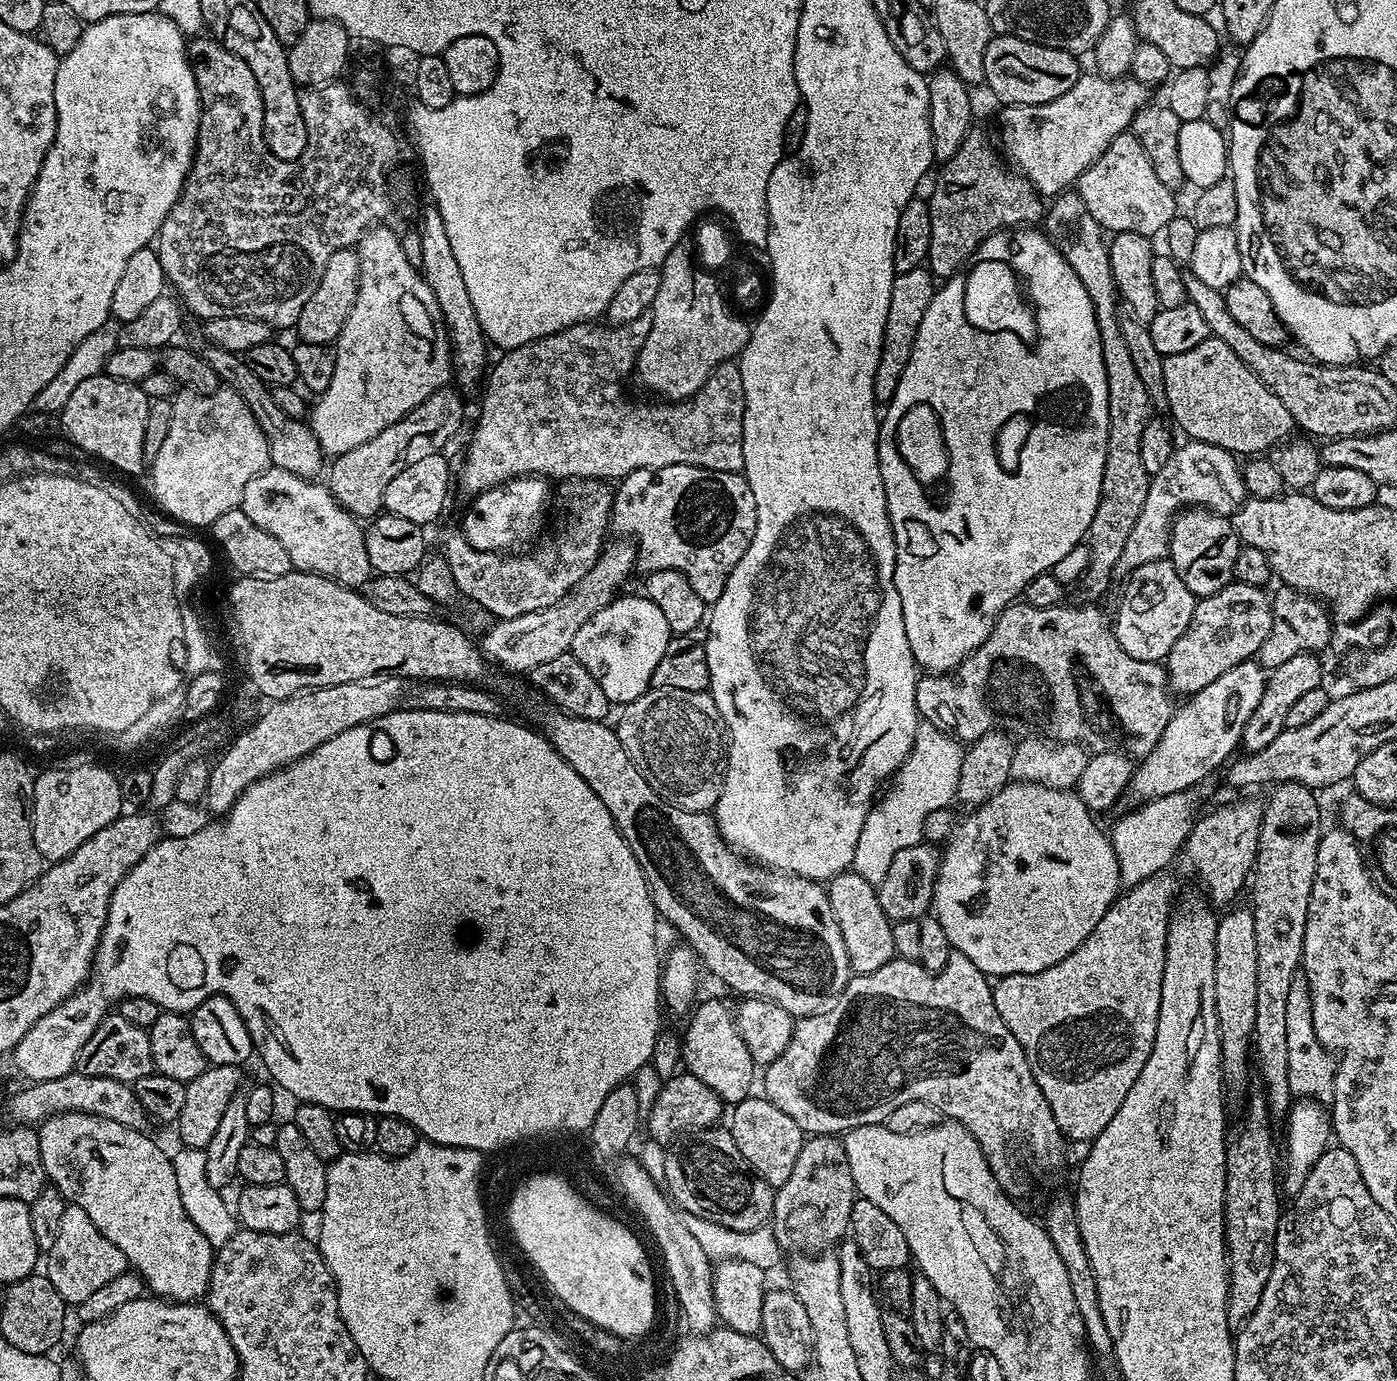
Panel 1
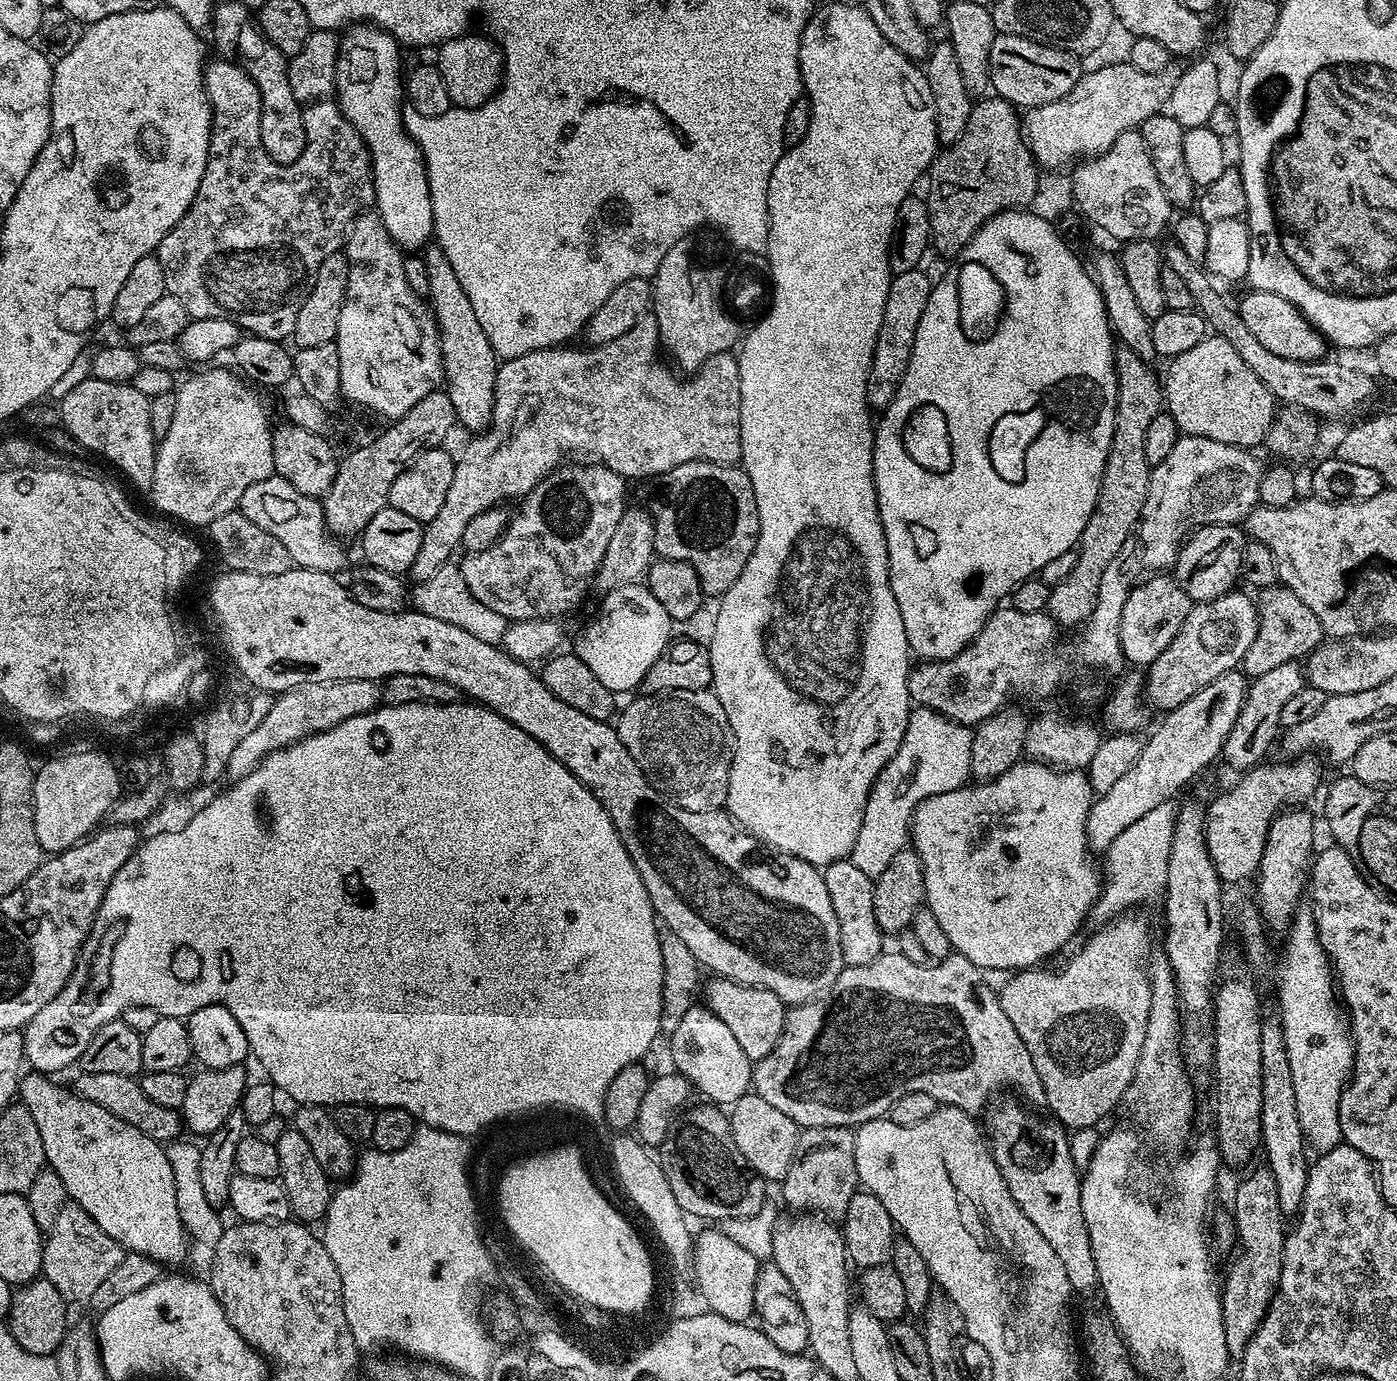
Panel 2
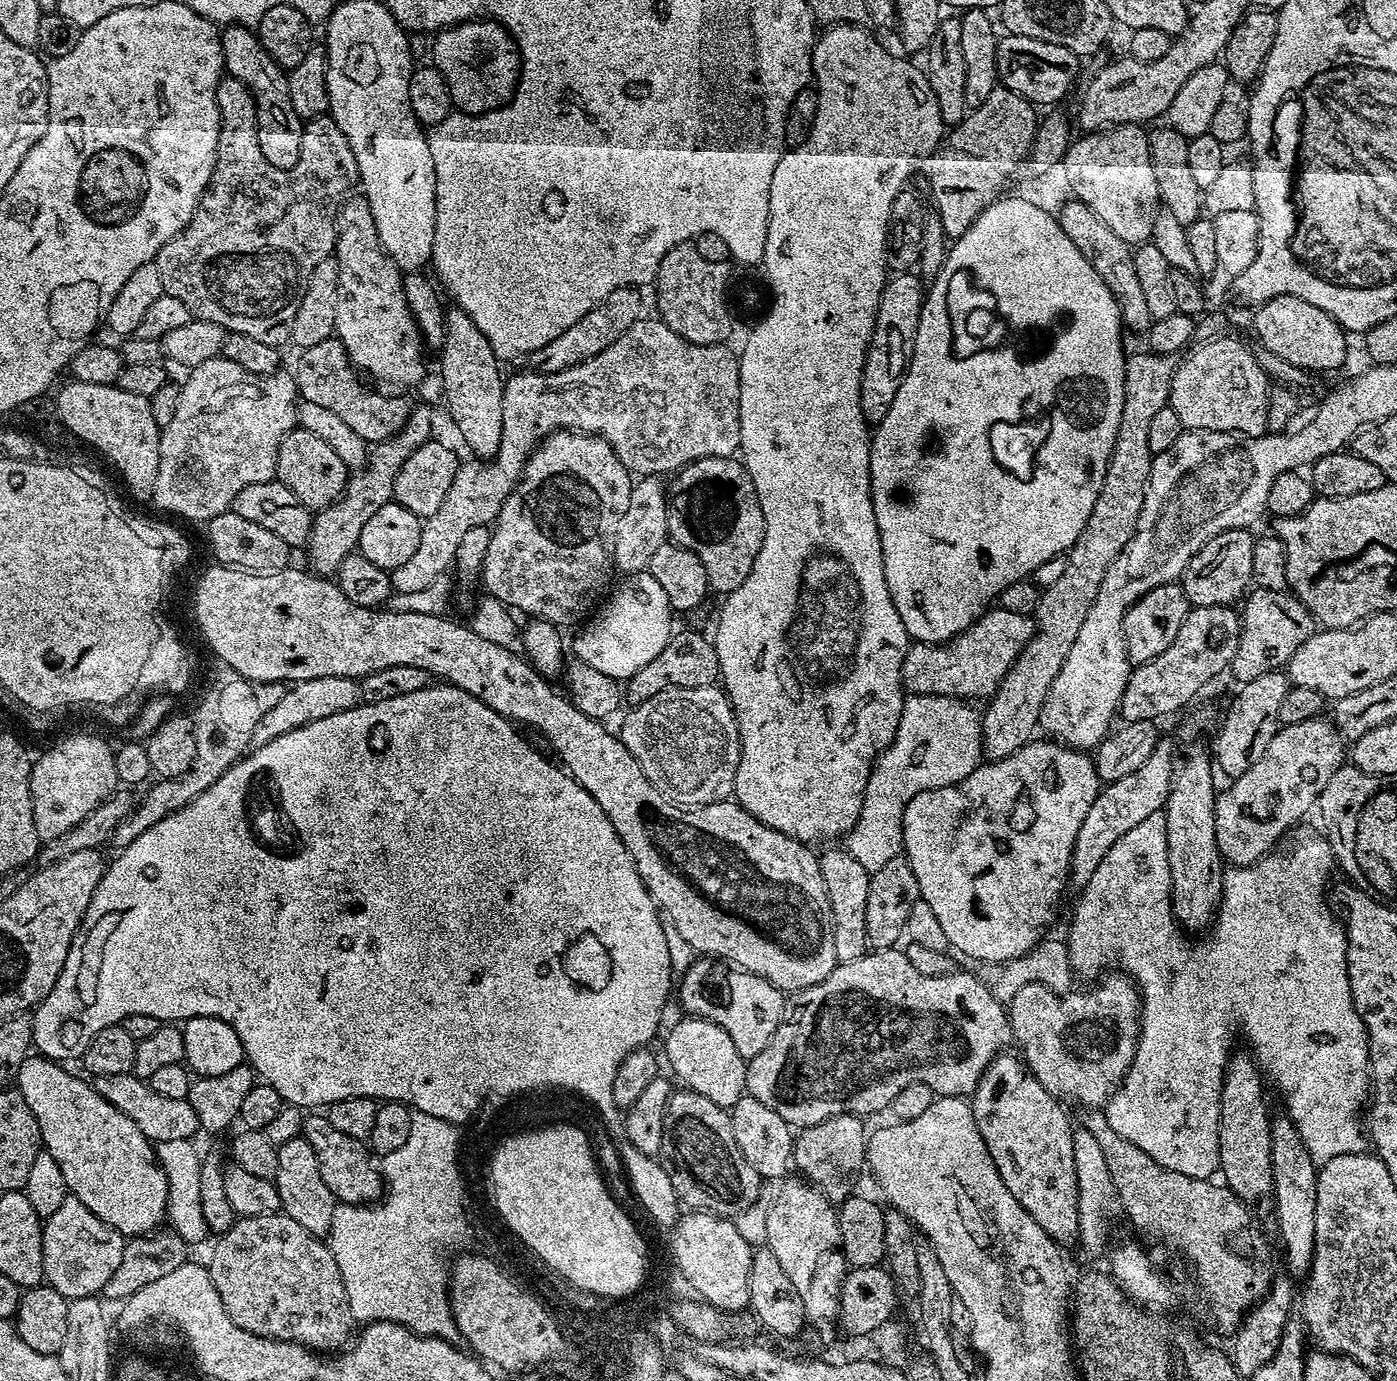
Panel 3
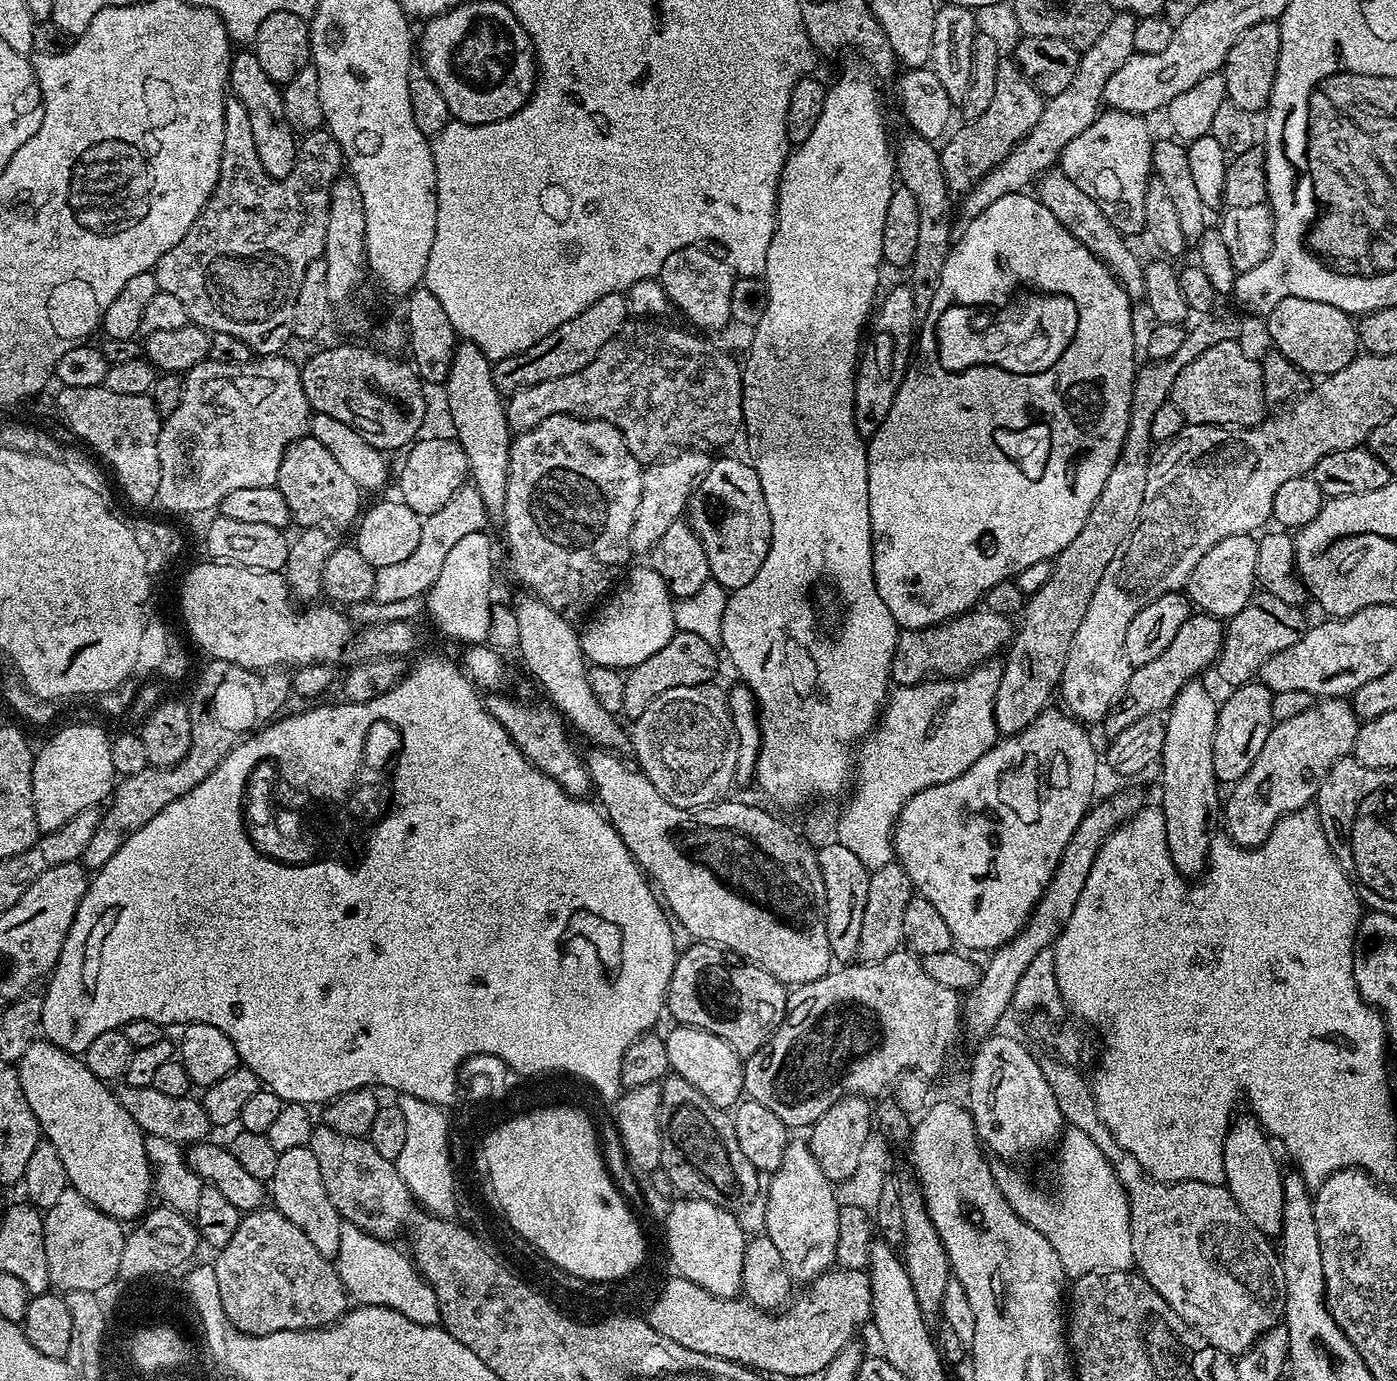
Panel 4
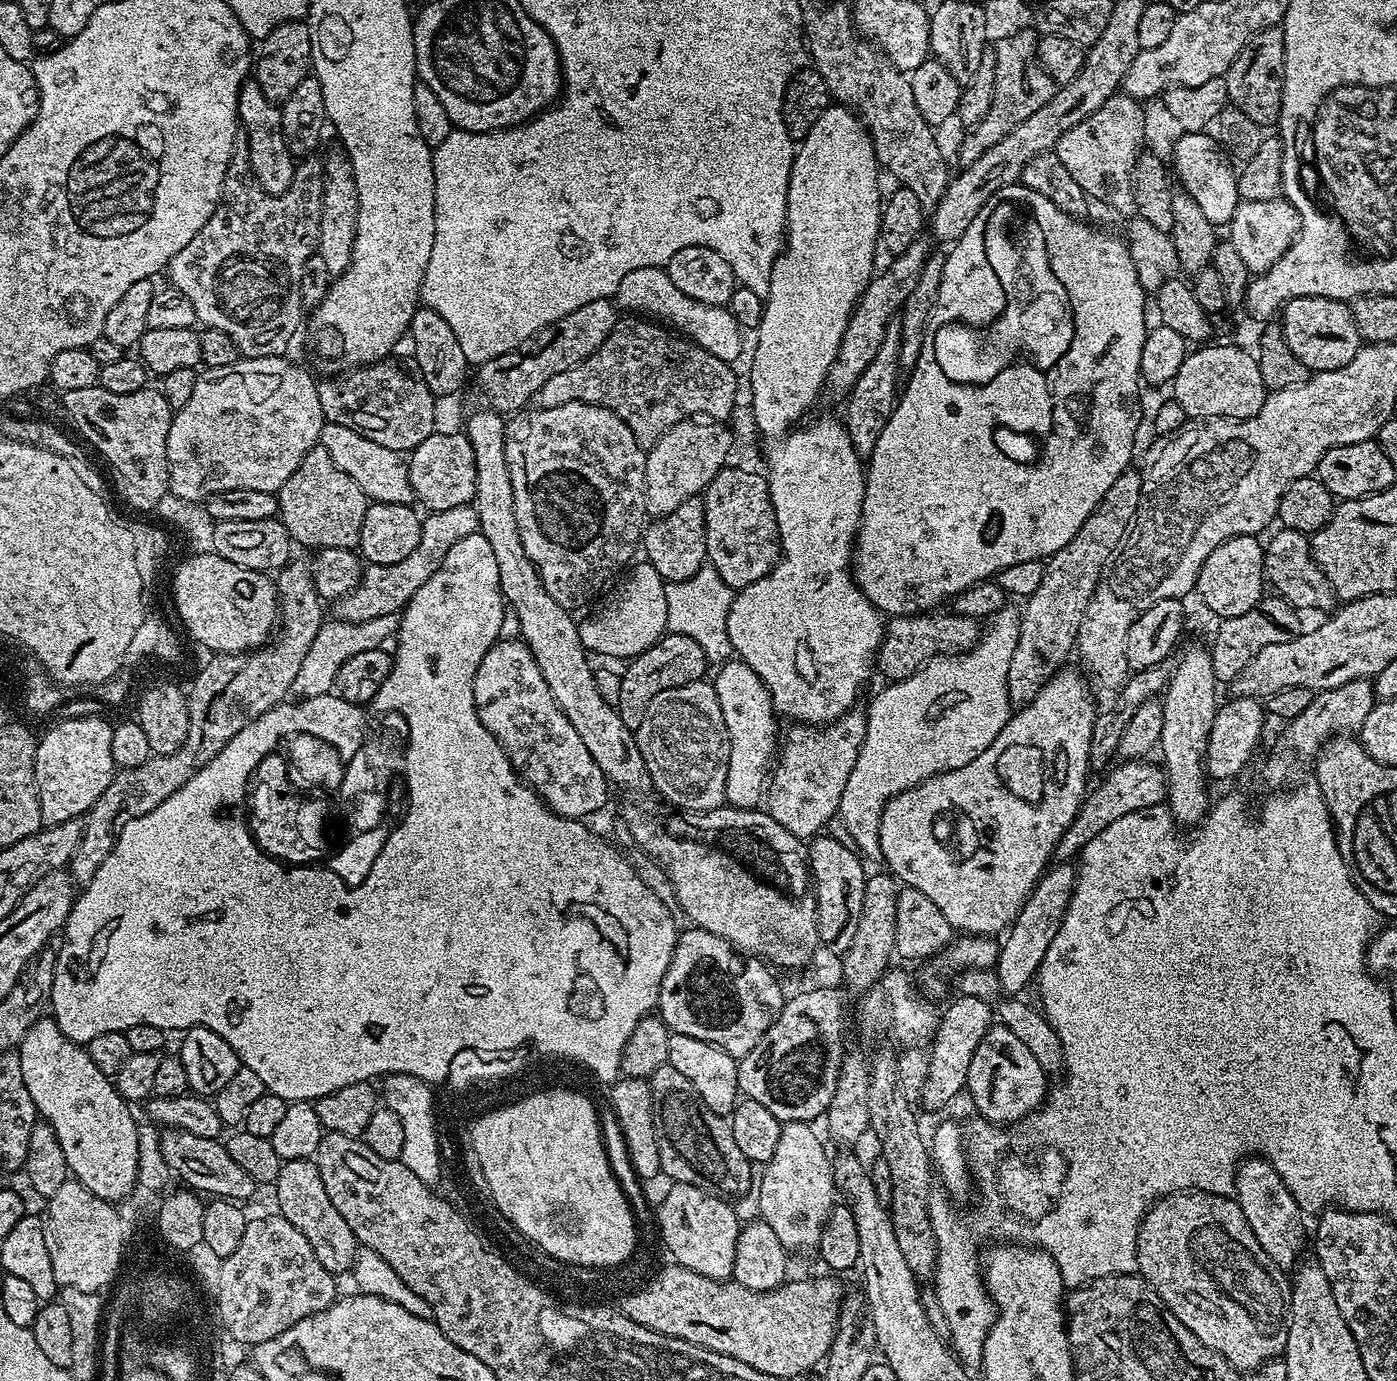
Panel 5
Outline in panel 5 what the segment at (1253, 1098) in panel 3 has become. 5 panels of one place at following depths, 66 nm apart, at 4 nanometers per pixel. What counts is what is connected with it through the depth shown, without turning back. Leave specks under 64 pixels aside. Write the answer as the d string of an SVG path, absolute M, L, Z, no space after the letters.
M1263 1158L1245 1159L1236 1170L1234 1198L1242 1206L1242 1214L1246 1214L1246 1222L1250 1222L1254 1238L1258 1238L1258 1246L1270 1254L1279 1268L1291 1269L1297 1263L1296 1255L1304 1248L1304 1224L1300 1221L1302 1213L1298 1202L1294 1202L1294 1194L1286 1190L1286 1182L1278 1178L1272 1163Z

